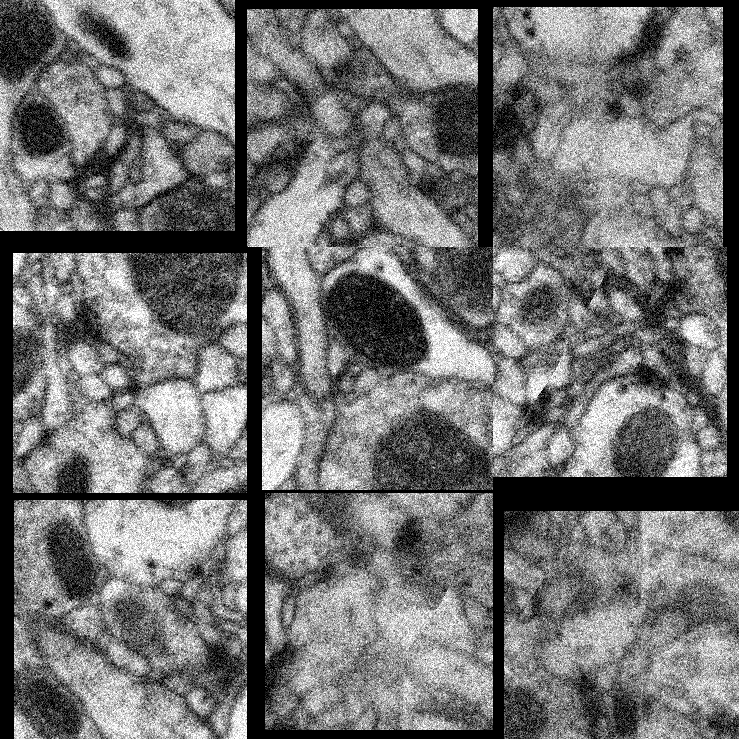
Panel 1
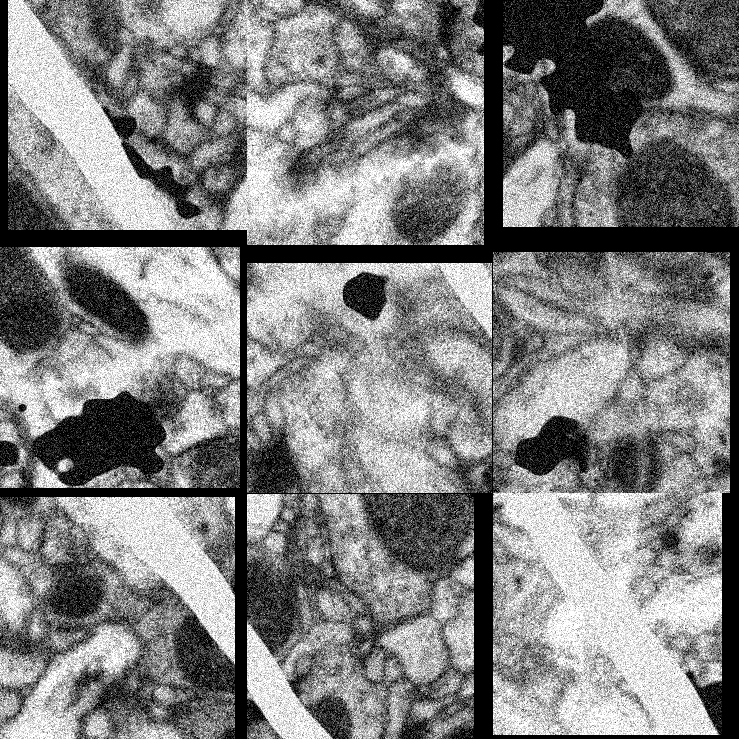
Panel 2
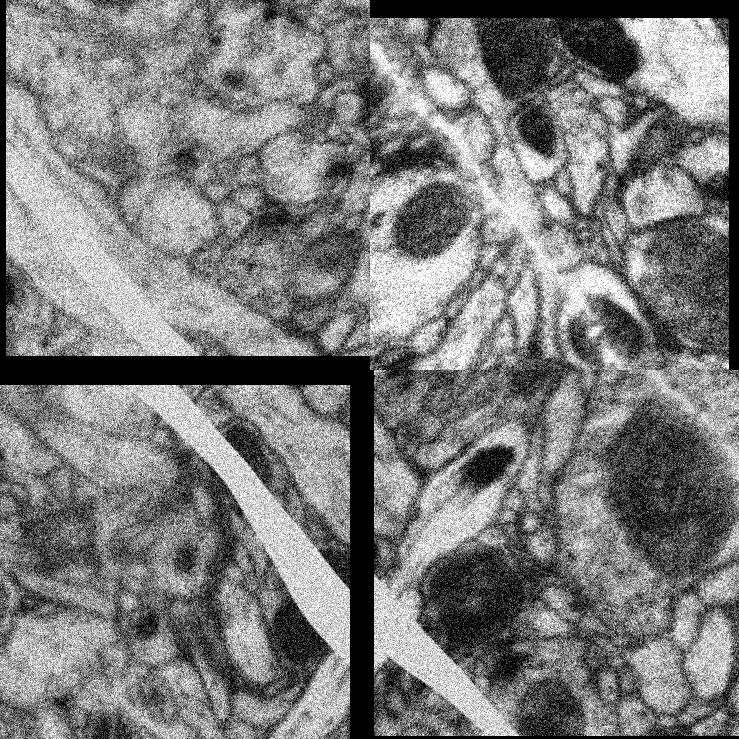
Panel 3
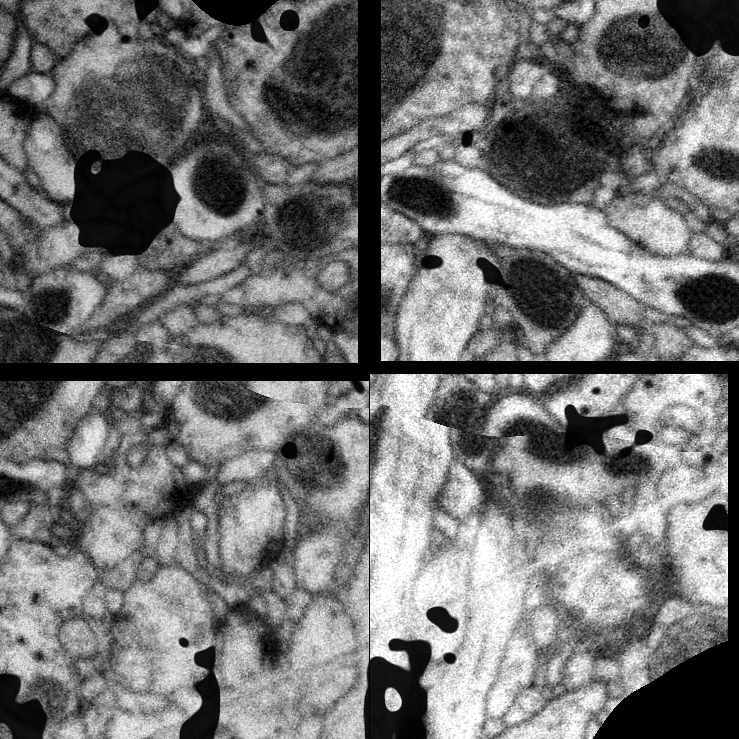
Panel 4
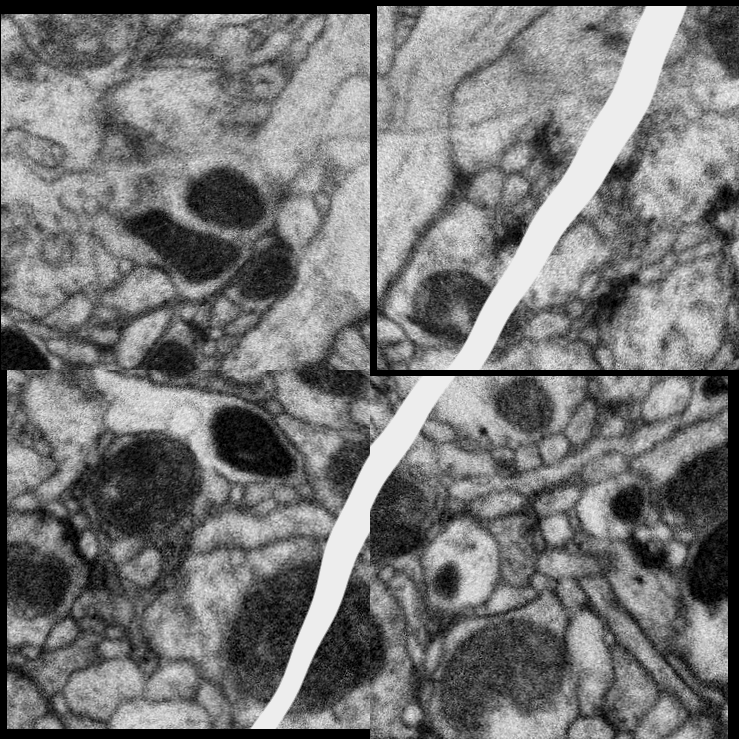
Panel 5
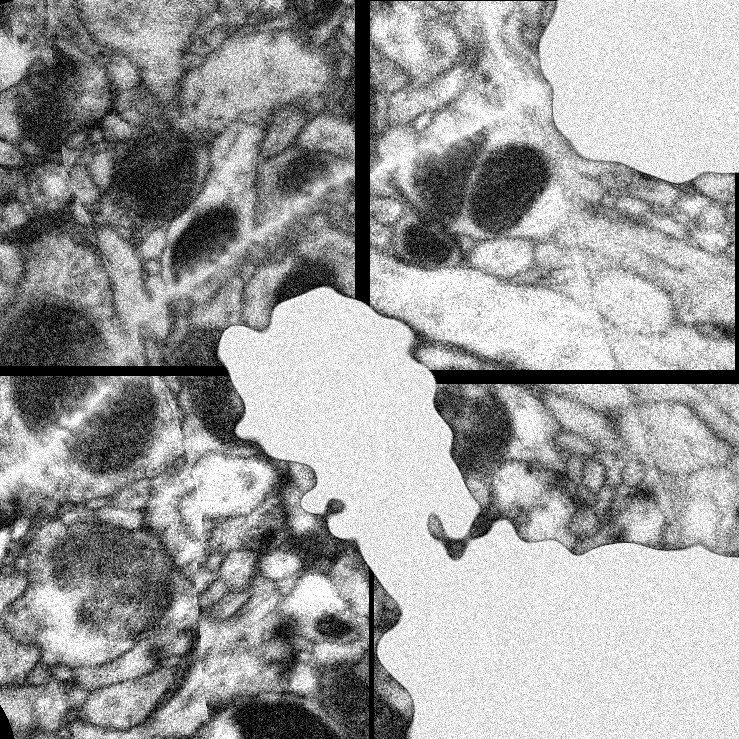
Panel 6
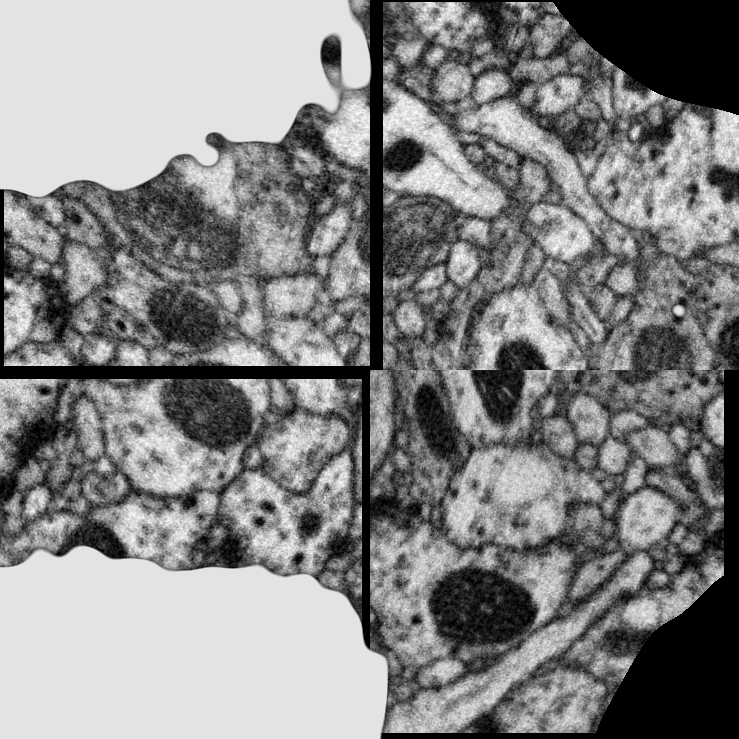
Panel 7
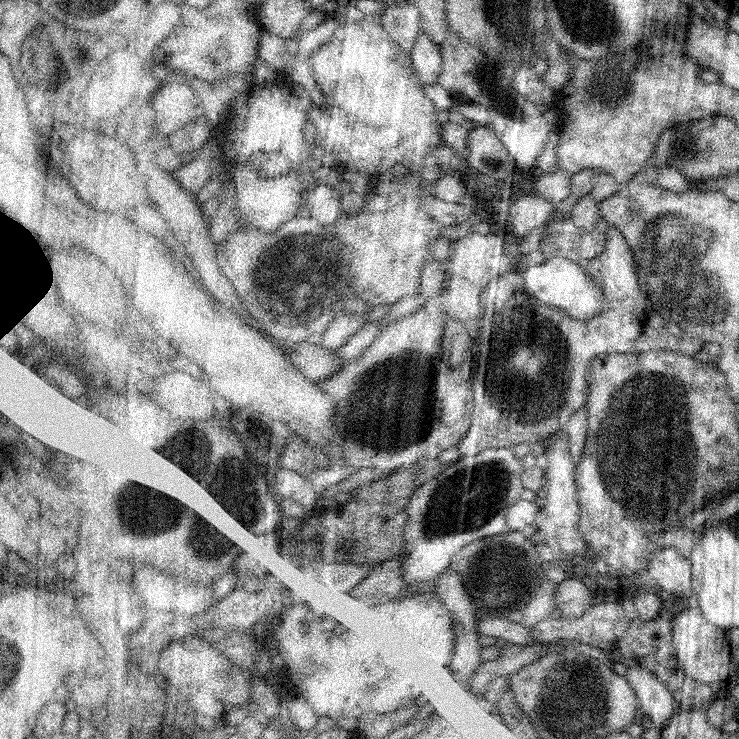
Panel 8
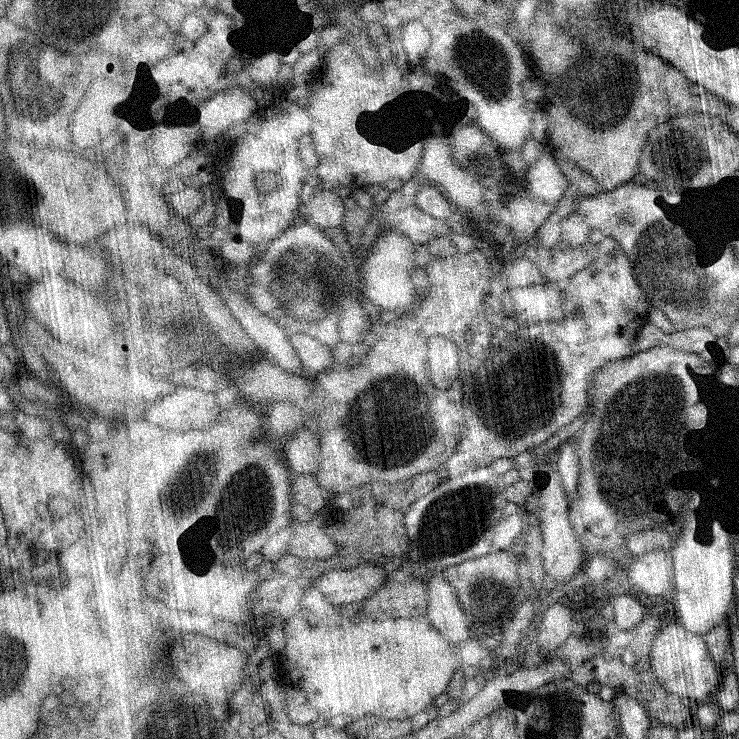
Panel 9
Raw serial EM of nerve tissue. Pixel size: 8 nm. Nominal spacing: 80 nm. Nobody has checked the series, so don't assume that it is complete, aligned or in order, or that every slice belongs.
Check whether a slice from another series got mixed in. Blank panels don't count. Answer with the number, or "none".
7

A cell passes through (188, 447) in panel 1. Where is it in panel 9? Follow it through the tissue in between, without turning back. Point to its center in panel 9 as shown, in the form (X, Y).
(682, 661)

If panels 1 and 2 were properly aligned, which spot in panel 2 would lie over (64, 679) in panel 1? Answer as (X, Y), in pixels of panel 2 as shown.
(43, 189)

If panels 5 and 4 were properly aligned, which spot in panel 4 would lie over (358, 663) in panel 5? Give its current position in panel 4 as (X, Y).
(295, 72)

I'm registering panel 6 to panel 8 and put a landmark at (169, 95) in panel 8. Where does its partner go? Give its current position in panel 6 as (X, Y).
(648, 532)

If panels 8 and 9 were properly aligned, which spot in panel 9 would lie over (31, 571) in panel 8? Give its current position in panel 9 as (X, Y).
(48, 564)

